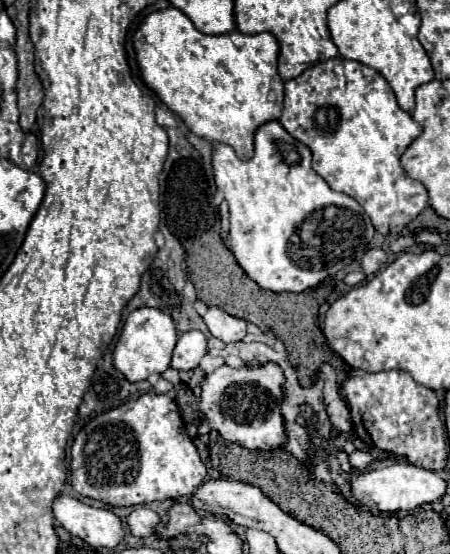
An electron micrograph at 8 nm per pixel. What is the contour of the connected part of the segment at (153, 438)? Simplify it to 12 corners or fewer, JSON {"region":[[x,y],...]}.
{"region":[[175,401],[87,423],[71,483],[114,507],[191,497],[207,467]]}

